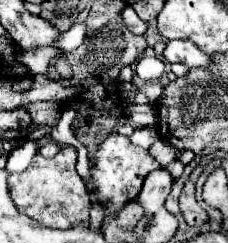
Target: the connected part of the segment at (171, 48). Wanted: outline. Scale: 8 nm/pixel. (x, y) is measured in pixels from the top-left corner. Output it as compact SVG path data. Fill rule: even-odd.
M168 41L164 49L164 59L168 63L184 63L186 67L208 67L212 61L206 53L202 53L192 41Z

